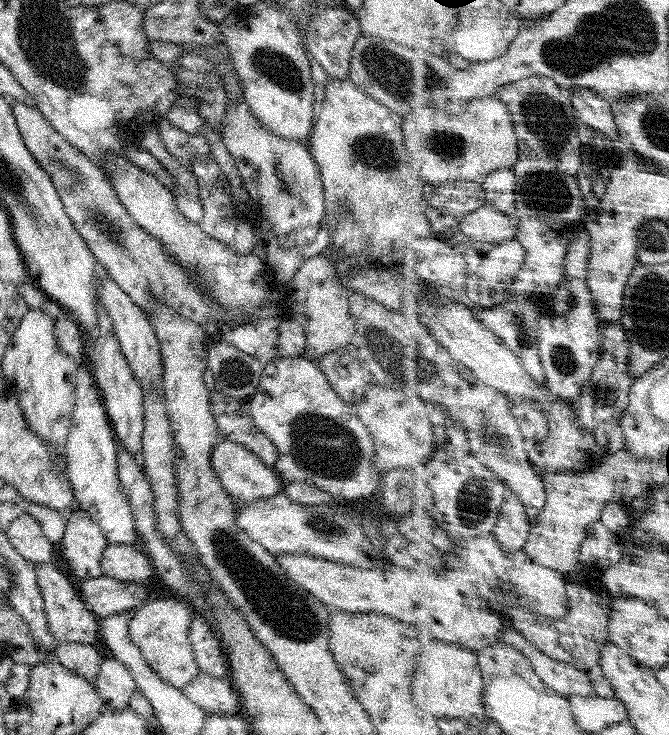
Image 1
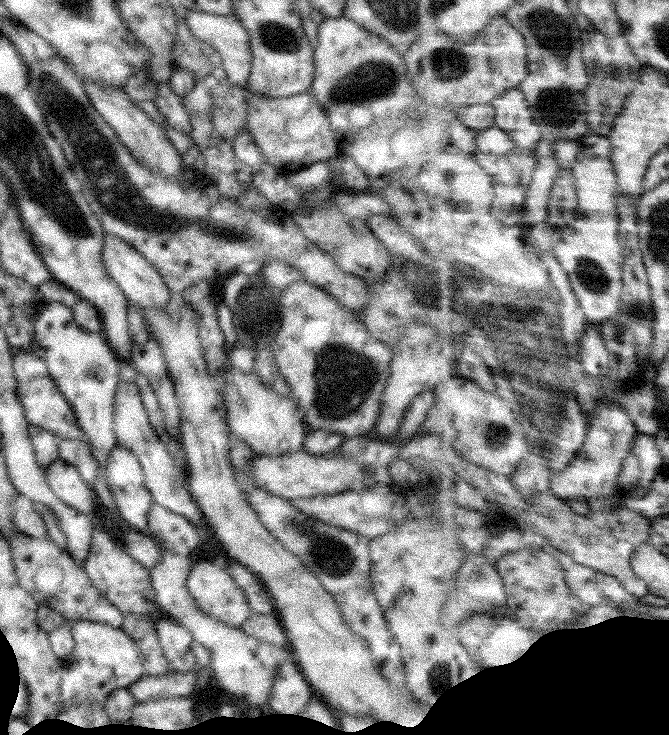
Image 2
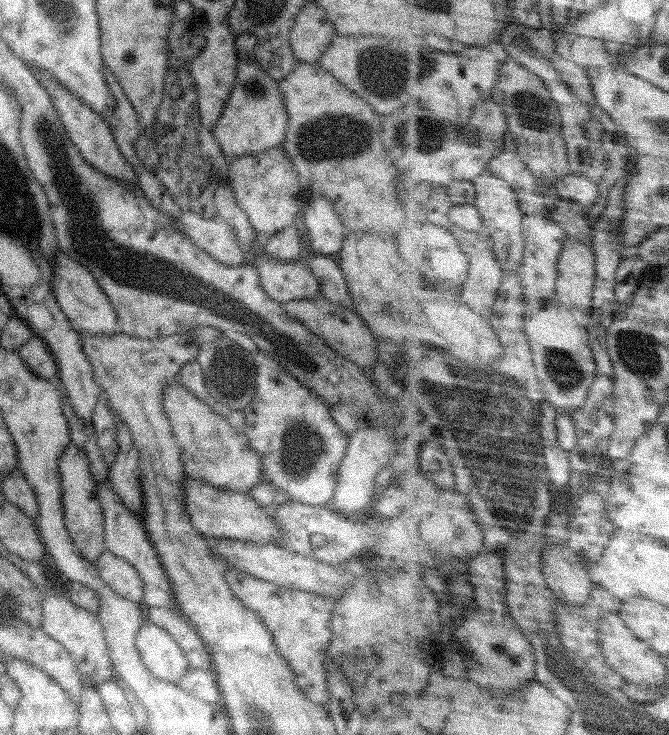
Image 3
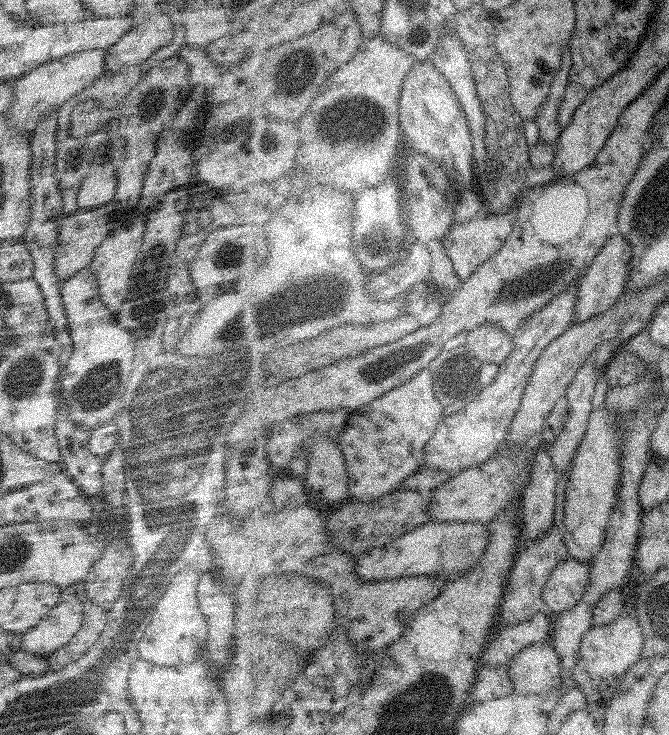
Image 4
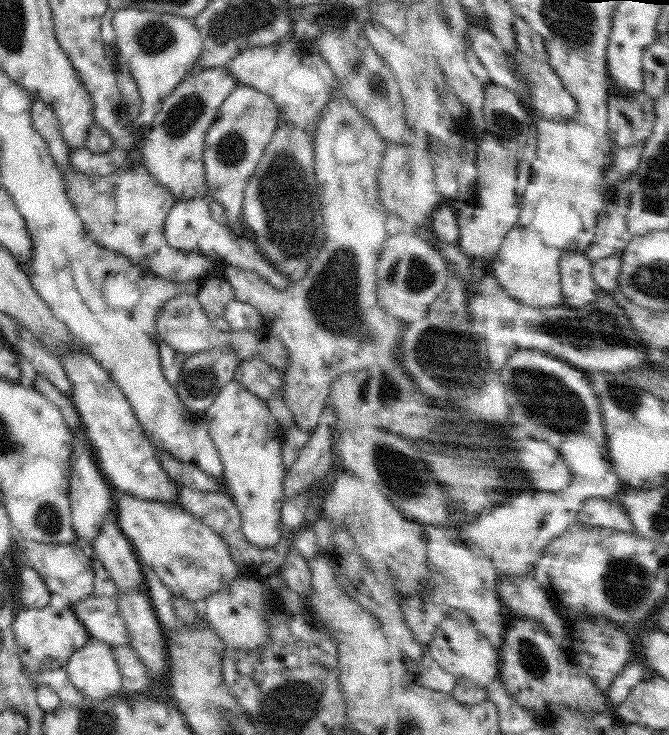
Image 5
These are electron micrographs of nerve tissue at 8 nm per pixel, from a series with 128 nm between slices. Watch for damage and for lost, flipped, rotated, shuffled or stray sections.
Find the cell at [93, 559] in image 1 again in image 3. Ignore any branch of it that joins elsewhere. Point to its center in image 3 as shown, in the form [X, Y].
[83, 518]

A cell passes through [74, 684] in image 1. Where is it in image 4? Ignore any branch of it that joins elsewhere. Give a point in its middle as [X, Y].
[663, 709]

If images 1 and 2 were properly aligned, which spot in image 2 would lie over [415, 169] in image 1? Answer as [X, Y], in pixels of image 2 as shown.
[429, 91]

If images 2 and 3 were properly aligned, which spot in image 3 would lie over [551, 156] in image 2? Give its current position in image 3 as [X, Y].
[530, 242]

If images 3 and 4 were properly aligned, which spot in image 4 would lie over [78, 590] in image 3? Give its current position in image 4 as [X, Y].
[603, 600]

